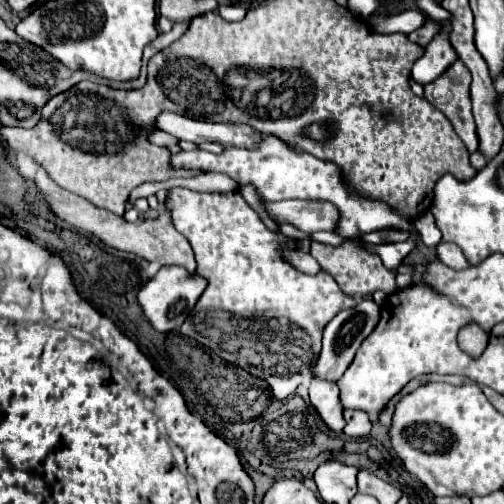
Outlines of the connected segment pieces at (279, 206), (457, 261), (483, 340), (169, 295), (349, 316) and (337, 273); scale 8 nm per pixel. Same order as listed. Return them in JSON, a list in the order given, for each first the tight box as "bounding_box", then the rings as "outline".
[{"bounding_box":[266,200,340,232],"outline":[[[322,200],[266,202],[266,212],[272,220],[288,222],[304,232],[332,232],[332,228],[336,228],[336,220],[340,220],[340,212],[336,212],[336,206]]]},{"bounding_box":[436,244,470,270],"outline":[[[438,244],[436,252],[438,252],[438,258],[440,258],[446,266],[450,266],[452,270],[470,268],[464,252],[460,252],[460,248],[456,248],[456,244]]]},{"bounding_box":[457,326,489,357],"outline":[[[466,326],[460,330],[457,342],[460,348],[472,357],[478,357],[482,354],[488,345],[489,337],[480,326]]]},{"bounding_box":[138,264,208,332],"outline":[[[170,264],[170,266],[164,266],[150,282],[142,286],[142,290],[138,292],[138,302],[144,308],[146,318],[158,332],[172,332],[176,330],[176,326],[180,328],[184,324],[184,320],[192,312],[196,300],[200,298],[206,286],[208,282],[202,276],[190,274],[186,268]]]},{"bounding_box":[316,298,378,380],"outline":[[[364,298],[360,300],[356,306],[340,310],[324,328],[324,338],[322,338],[322,352],[316,364],[316,374],[326,378],[326,380],[338,380],[346,368],[350,366],[356,350],[360,348],[362,340],[376,328],[378,324],[378,304],[372,298]]]},{"bounding_box":[310,242,396,296],"outline":[[[312,242],[310,244],[310,254],[322,266],[324,272],[334,276],[340,290],[348,296],[366,296],[366,294],[372,294],[376,290],[382,290],[382,292],[390,294],[390,292],[396,290],[396,274],[388,272],[384,268],[382,260],[376,254],[370,254],[356,242],[344,242],[339,246],[328,246],[328,244],[322,244],[322,242]]]}]

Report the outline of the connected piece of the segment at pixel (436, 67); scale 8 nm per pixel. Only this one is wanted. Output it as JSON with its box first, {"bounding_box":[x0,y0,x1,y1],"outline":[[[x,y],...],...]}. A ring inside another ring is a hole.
{"bounding_box":[410,26,456,84],"outline":[[[448,26],[442,28],[442,32],[426,46],[426,52],[420,60],[414,62],[410,78],[418,84],[430,84],[434,82],[452,62],[456,62],[456,52],[452,50],[448,42]]]}

